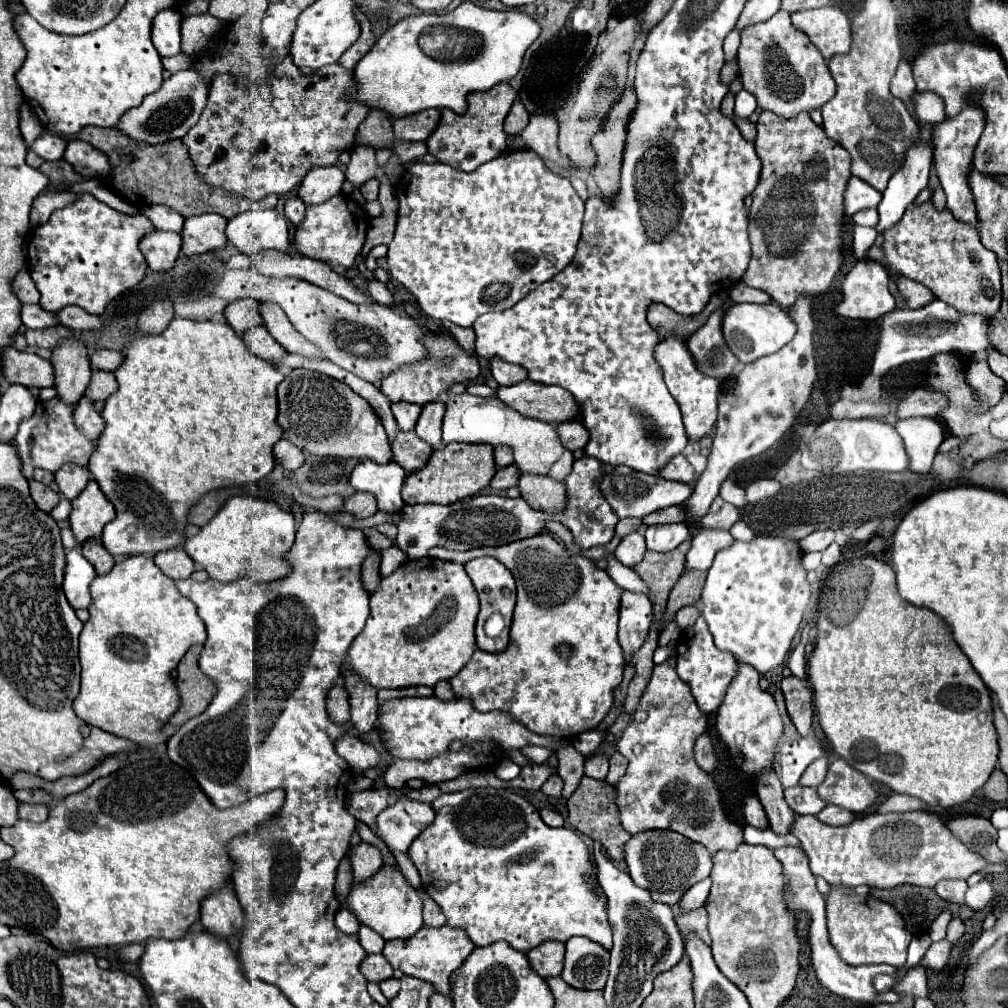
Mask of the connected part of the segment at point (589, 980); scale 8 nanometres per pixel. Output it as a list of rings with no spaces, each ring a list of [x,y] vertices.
[[[571,937],[565,943],[565,947],[567,947],[565,969],[563,969],[561,977],[577,989],[603,989],[607,975],[609,975],[609,951],[603,945],[587,939],[587,937]]]

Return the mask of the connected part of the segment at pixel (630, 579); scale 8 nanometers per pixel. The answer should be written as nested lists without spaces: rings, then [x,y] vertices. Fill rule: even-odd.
[[[609,557],[607,563],[609,563],[609,567],[607,567],[609,577],[611,577],[621,589],[627,589],[627,591],[633,591],[633,593],[643,593],[643,595],[649,597],[649,589],[647,589],[647,585],[645,585],[645,581],[643,581],[633,569],[621,565],[615,557]]]

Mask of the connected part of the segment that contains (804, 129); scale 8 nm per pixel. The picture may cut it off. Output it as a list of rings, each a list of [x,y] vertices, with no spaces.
[[[763,111],[757,121],[755,149],[763,167],[759,183],[751,193],[749,235],[753,257],[741,281],[749,287],[763,289],[779,305],[791,307],[801,293],[825,293],[841,267],[843,191],[851,177],[851,157],[837,141],[827,137],[823,127],[811,121],[809,113],[797,115],[797,119],[781,119],[779,115]]]

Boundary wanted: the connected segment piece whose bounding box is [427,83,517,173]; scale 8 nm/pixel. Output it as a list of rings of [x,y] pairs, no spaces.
[[[499,83],[485,93],[469,95],[469,109],[465,115],[457,115],[455,111],[443,109],[441,121],[433,135],[427,139],[427,151],[439,161],[447,163],[453,169],[475,171],[479,165],[499,157],[507,147],[507,135],[503,131],[503,121],[511,111],[517,99],[517,91],[509,83]]]

